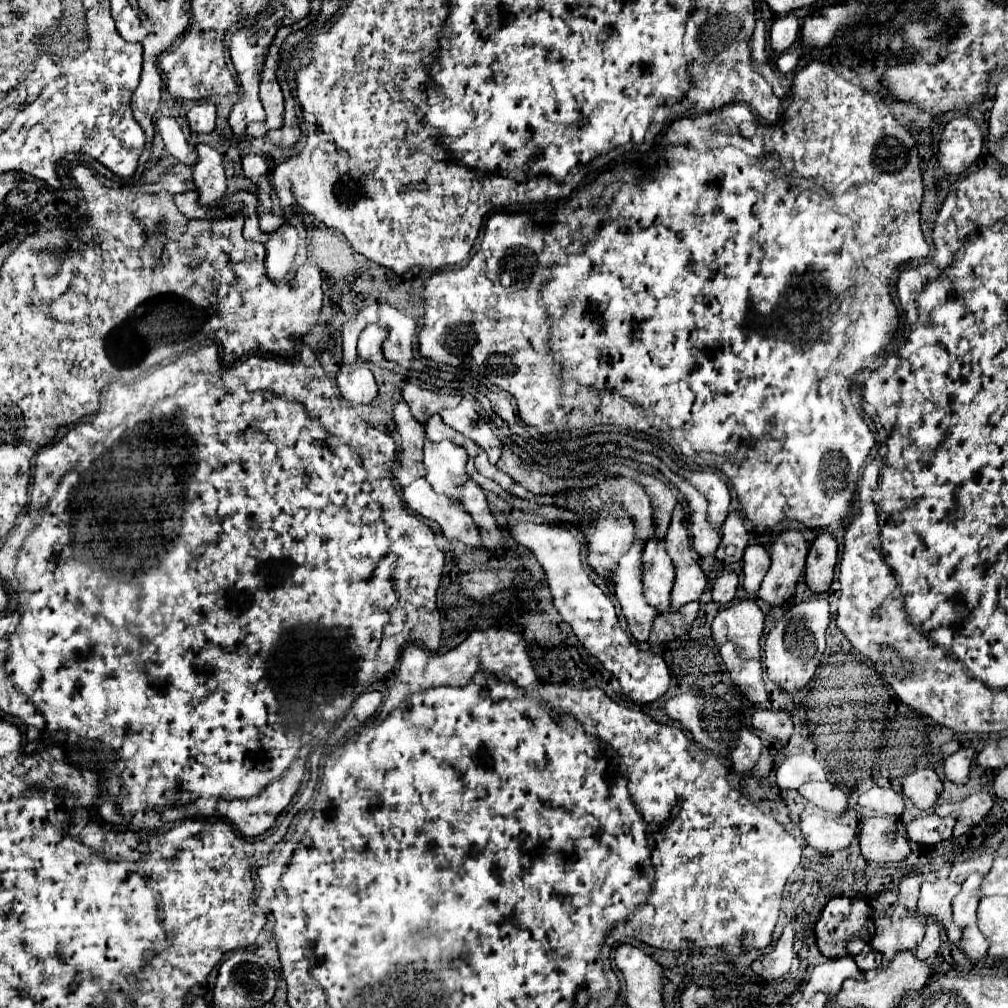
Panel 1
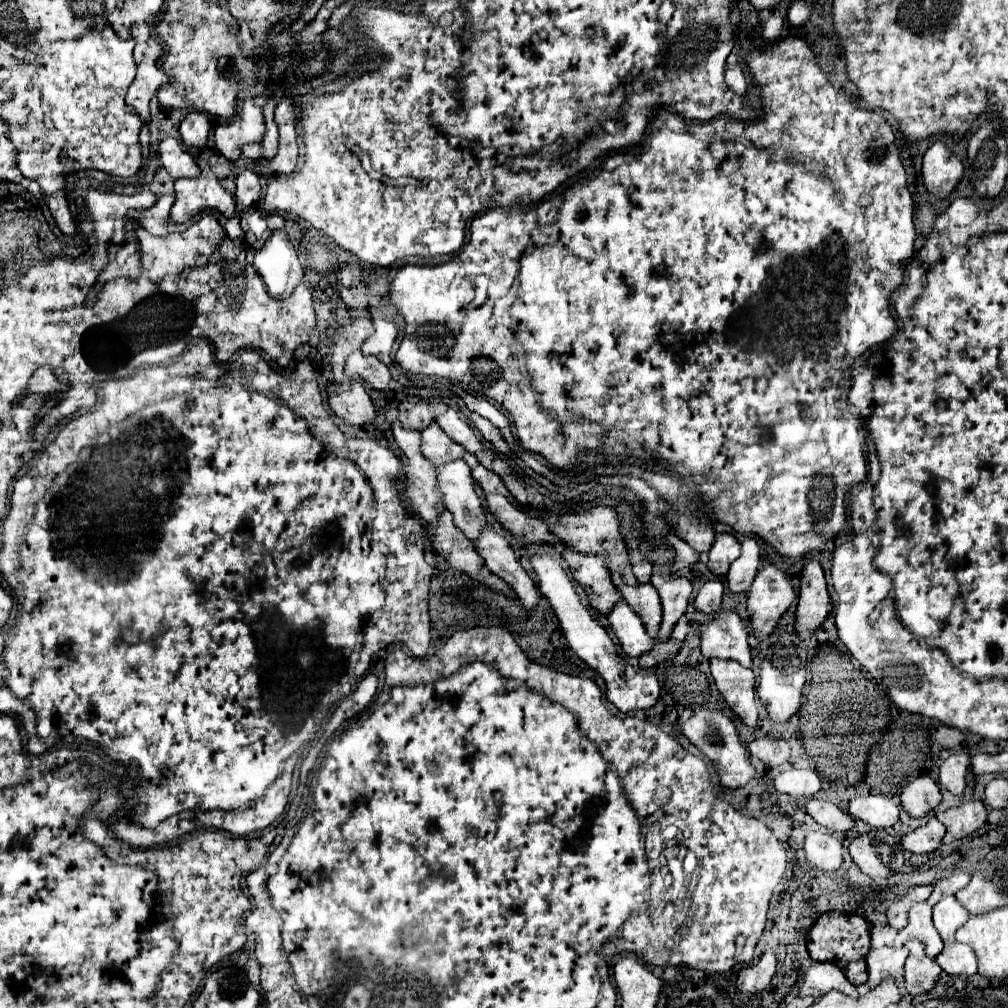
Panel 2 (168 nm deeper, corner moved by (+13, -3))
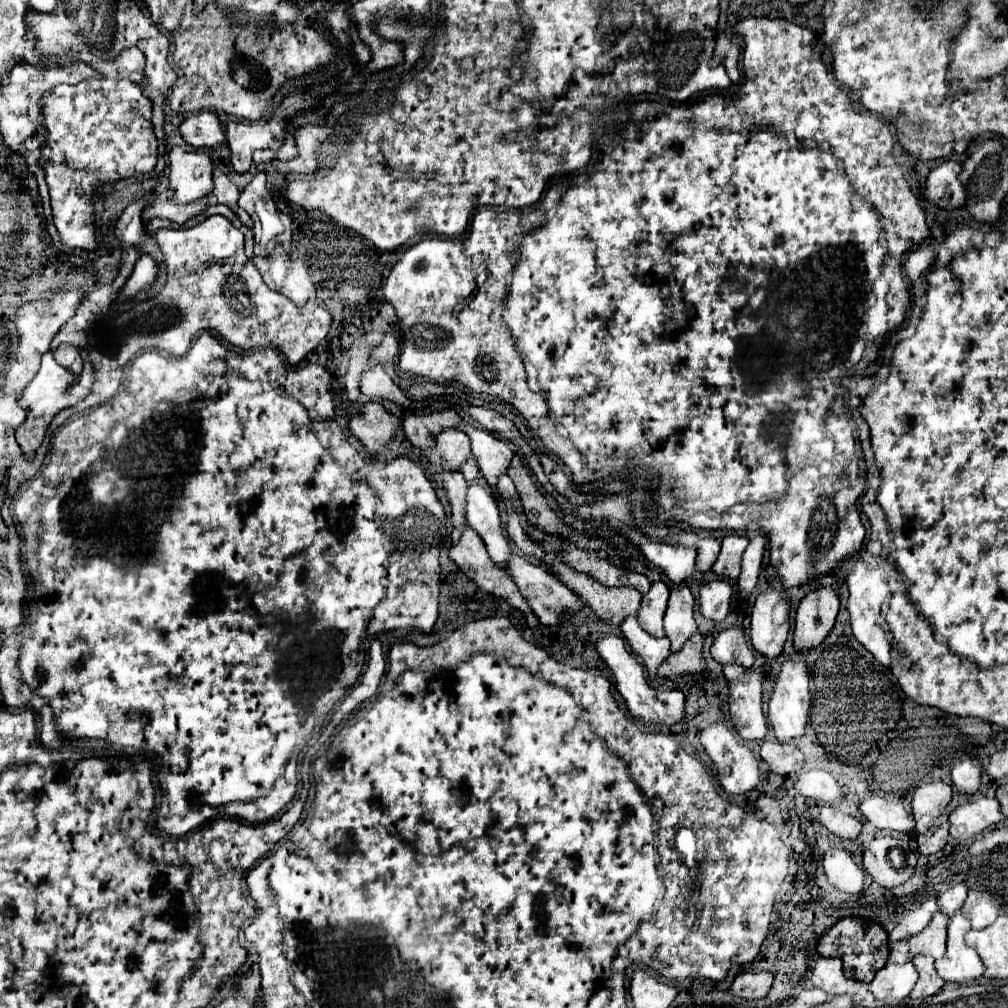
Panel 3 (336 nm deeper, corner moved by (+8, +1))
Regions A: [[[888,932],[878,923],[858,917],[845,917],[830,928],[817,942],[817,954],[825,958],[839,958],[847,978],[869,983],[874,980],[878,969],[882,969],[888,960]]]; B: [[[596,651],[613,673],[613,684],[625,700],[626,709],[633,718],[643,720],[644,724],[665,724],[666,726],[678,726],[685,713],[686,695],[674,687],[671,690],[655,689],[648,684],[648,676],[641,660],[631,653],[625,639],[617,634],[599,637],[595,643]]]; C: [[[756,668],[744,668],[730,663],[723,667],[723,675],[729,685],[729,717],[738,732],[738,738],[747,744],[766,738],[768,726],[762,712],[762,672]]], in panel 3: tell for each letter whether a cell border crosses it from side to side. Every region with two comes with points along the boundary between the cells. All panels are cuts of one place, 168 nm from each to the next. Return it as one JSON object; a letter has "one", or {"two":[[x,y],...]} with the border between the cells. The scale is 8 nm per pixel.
{"A":"one","B":"one","C":"one"}

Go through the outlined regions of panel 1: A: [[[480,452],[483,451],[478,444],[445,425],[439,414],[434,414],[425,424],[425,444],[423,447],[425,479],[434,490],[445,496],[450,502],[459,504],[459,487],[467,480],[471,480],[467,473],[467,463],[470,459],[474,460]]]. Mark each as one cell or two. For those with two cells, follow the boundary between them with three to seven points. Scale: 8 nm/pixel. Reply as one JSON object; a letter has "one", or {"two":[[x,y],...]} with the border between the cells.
{"A":{"two":[[425,440],[429,439],[432,442],[450,440],[459,444],[470,458]]}}

